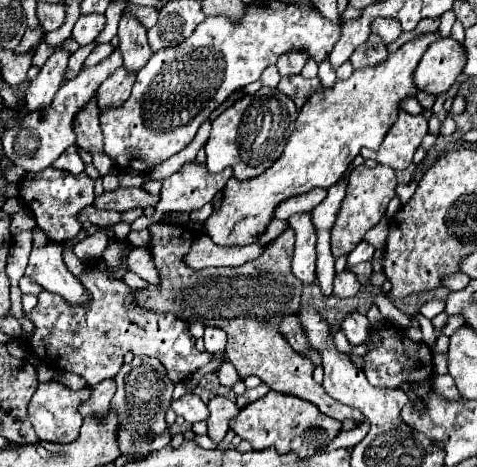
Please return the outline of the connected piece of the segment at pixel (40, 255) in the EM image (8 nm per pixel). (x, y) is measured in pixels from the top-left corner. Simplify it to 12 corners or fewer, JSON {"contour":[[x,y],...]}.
{"contour":[[60,243],[32,249],[26,275],[72,305],[90,301]]}

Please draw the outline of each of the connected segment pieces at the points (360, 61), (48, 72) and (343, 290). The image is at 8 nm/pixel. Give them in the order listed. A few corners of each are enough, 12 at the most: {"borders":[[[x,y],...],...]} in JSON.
{"borders":[[[370,35],[350,57],[354,69],[388,59],[388,47]],[[62,45],[32,79],[28,111],[42,109],[62,85],[70,51]],[[354,273],[334,277],[334,295],[352,297],[360,291]]]}

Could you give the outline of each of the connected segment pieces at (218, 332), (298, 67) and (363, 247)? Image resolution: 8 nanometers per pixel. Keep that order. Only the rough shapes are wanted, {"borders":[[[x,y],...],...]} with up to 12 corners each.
{"borders":[[[206,327],[204,343],[208,353],[226,349],[226,333]],[[292,51],[278,59],[280,77],[300,73],[308,57]],[[366,241],[348,255],[348,263],[370,261],[374,247]]]}

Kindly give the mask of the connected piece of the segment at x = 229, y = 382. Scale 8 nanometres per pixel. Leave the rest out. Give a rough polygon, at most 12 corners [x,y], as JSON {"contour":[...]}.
{"contour":[[226,361],[218,369],[220,383],[232,387],[240,377]]}

